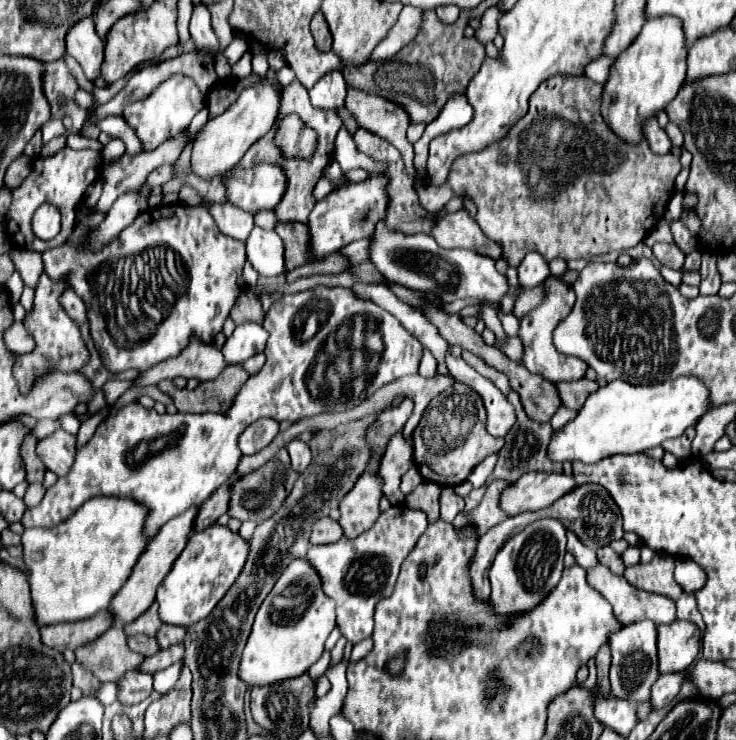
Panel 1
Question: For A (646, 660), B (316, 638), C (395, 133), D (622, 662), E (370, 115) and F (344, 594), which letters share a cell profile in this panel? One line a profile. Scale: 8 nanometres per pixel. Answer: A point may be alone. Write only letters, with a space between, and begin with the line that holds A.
A D
B
C E
F

